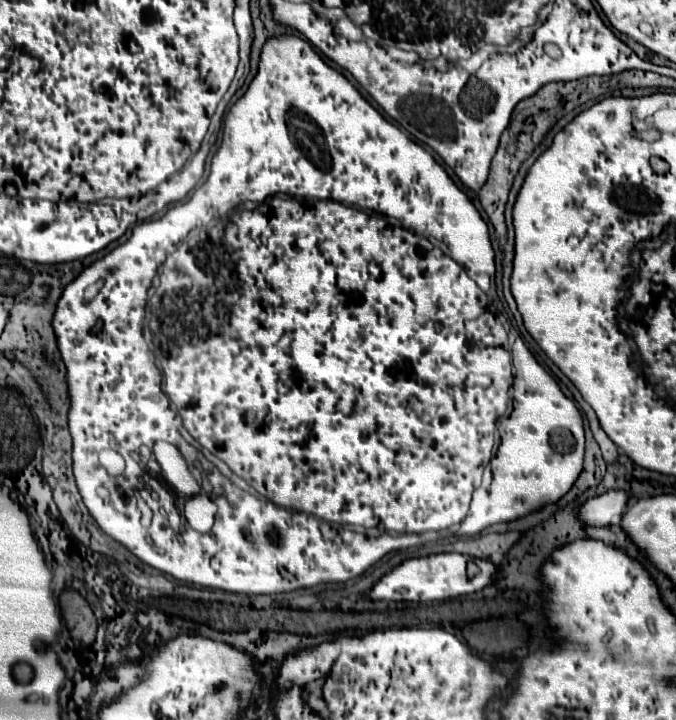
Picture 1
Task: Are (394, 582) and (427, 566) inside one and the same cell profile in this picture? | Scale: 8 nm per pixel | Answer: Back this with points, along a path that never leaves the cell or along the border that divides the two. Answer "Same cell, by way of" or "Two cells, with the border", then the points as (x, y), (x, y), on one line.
Same cell, by way of (414, 581)

